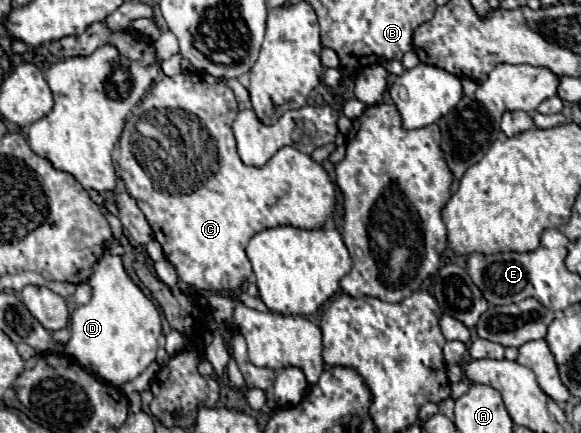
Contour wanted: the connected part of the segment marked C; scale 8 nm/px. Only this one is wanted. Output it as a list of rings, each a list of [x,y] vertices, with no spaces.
[[[205,72],[163,76],[137,104],[137,112],[133,122],[127,120],[121,134],[119,176],[153,228],[153,236],[163,246],[165,258],[175,266],[177,276],[193,290],[231,292],[241,288],[253,272],[245,248],[257,232],[277,226],[317,230],[333,216],[337,206],[335,184],[329,172],[309,154],[285,146],[263,168],[245,166],[241,162],[231,130],[239,106],[233,90],[223,80]]]

